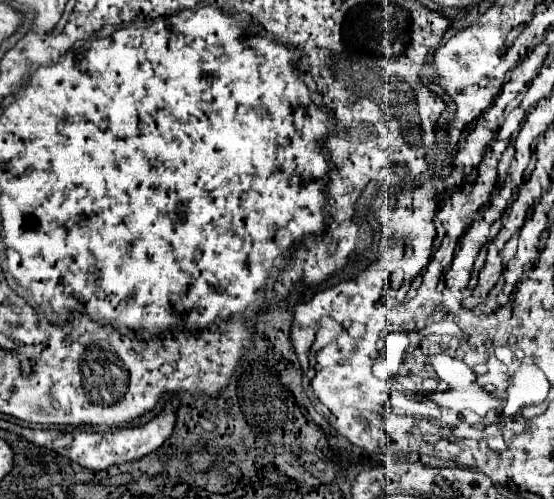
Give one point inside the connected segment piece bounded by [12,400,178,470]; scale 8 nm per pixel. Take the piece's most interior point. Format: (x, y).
(95, 451)

